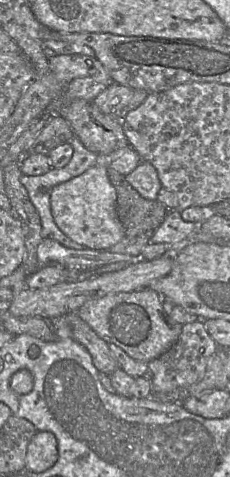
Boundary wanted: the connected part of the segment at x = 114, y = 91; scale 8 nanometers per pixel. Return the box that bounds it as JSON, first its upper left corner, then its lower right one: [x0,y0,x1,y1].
[92,82,148,119]

